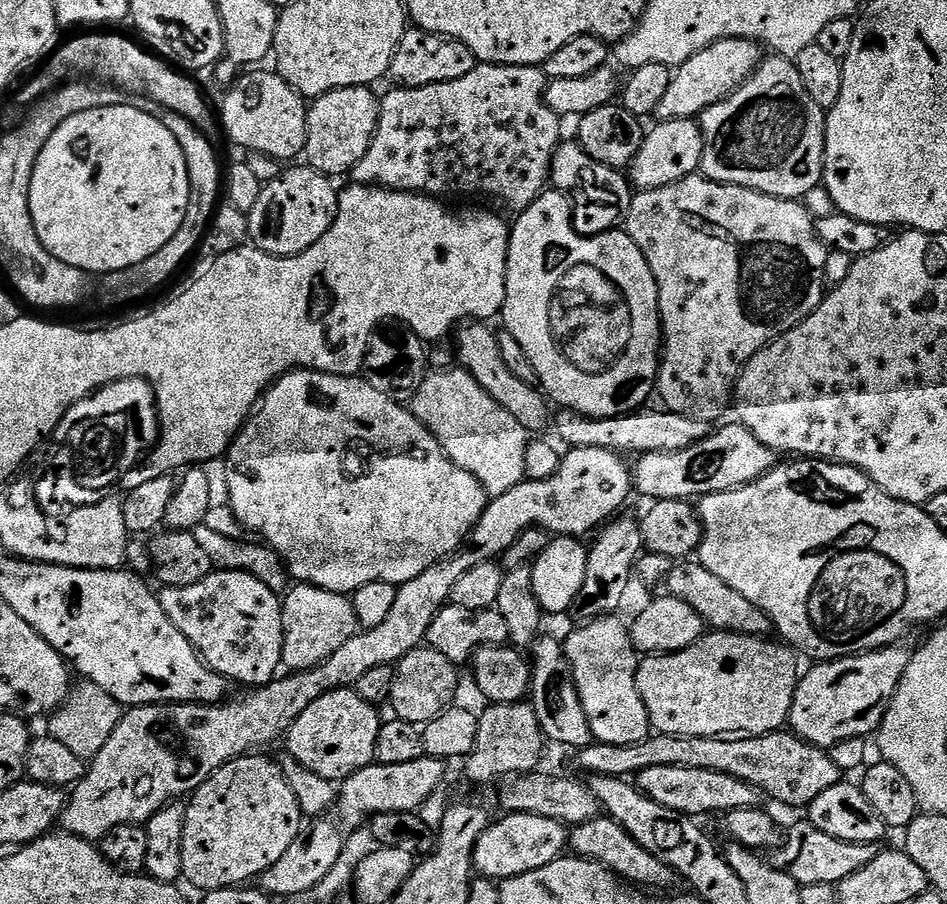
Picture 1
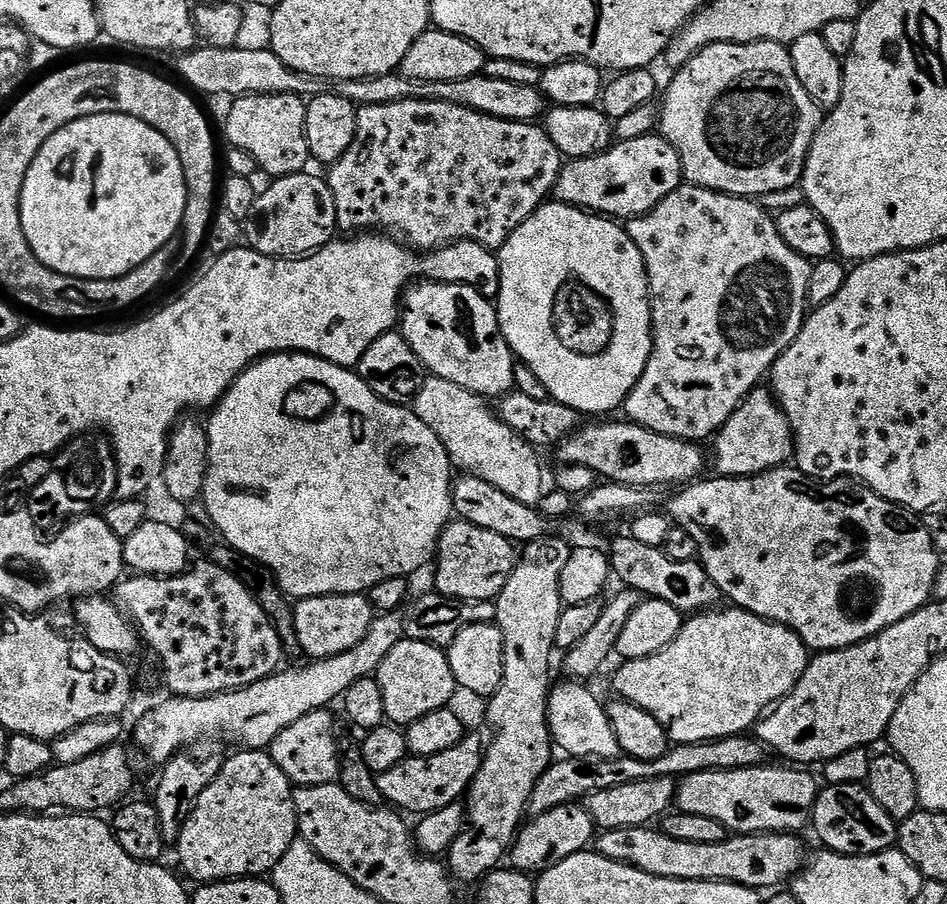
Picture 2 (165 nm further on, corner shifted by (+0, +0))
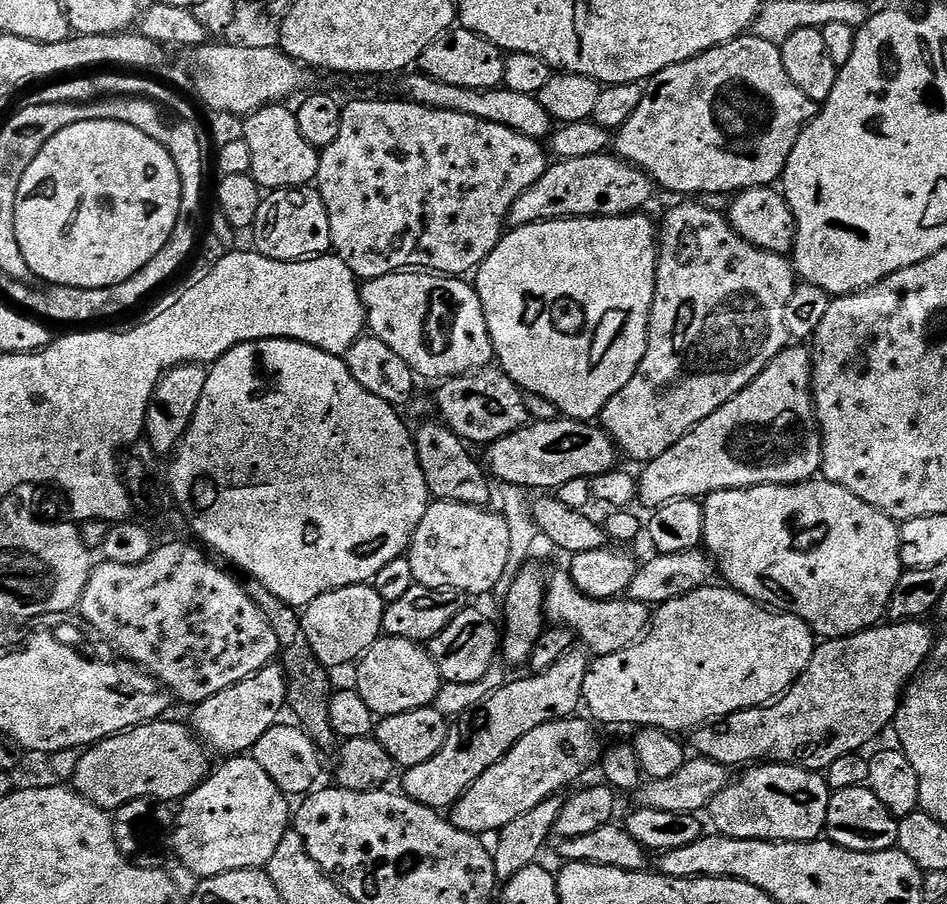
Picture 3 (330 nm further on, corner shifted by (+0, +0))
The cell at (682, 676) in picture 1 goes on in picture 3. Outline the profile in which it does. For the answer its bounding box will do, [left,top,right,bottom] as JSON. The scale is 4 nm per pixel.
[582,586,818,734]

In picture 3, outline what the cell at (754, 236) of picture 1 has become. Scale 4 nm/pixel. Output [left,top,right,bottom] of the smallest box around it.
[598,204,798,462]

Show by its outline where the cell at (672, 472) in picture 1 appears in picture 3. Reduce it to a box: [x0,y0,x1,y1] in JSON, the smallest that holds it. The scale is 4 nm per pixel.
[487,418,618,490]

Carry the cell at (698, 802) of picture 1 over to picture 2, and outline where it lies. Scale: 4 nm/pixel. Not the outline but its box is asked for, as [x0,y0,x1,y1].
[674,766,818,834]

